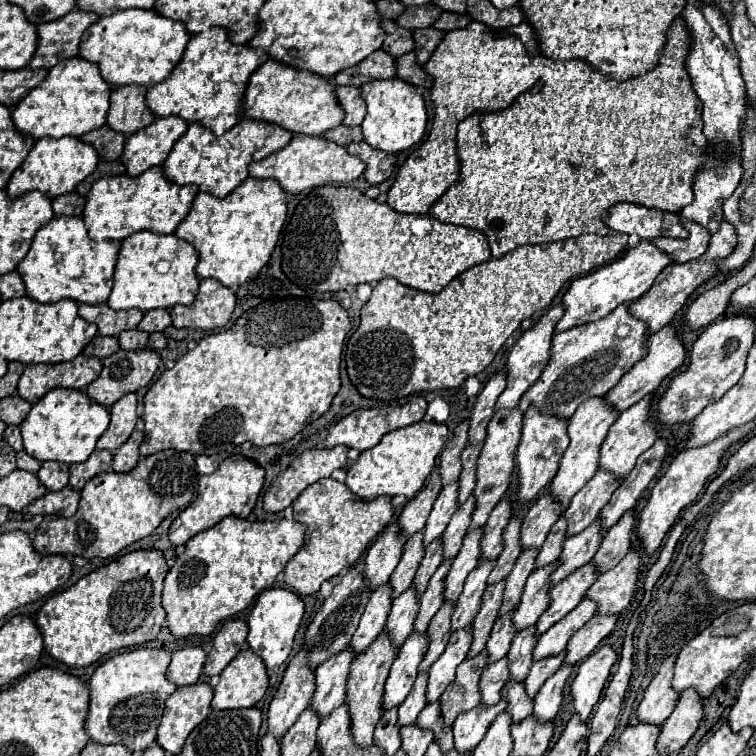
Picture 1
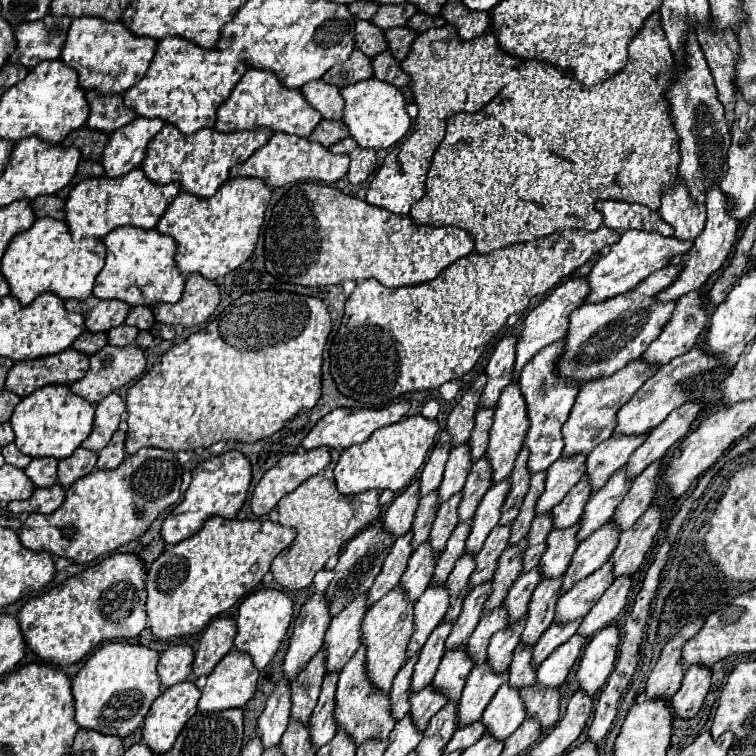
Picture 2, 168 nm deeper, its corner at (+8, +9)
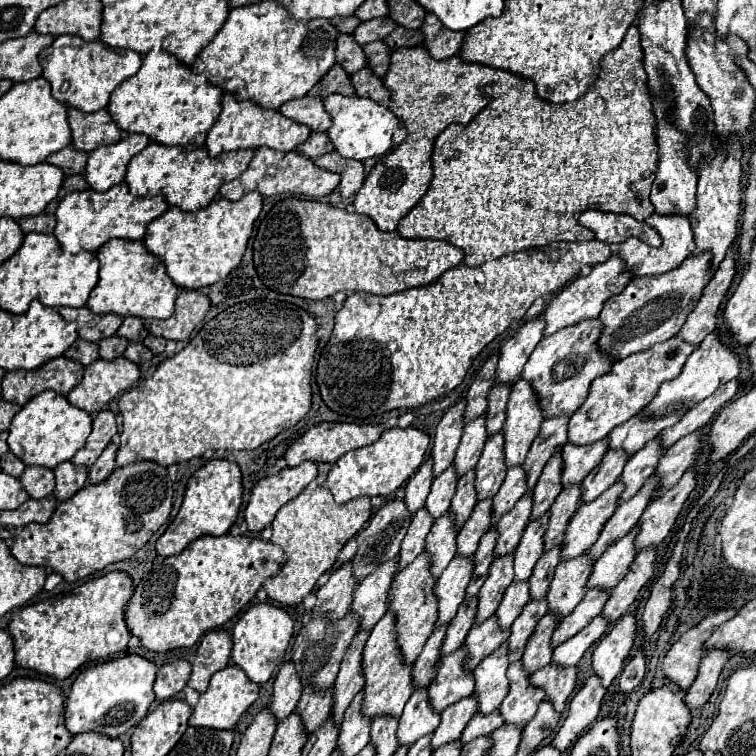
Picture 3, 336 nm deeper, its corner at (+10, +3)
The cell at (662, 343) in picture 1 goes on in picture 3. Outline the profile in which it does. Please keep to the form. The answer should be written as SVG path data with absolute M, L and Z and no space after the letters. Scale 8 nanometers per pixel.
M729 248L725 260L719 264L719 268L717 268L713 280L709 282L709 286L705 286L697 308L689 314L687 322L679 330L677 338L691 342L691 344L701 344L701 340L709 332L715 330L719 308L725 300L727 290L733 284L735 274L737 274L737 258L735 258L735 250Z

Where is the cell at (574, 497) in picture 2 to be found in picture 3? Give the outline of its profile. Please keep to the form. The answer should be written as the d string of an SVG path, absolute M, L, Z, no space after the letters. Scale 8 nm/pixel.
M609 450L603 460L599 462L597 468L593 468L593 472L589 472L585 476L583 484L583 498L581 502L591 502L595 500L601 492L605 492L619 476L621 476L621 466L625 466L629 458L625 458L625 454L621 454L621 450Z

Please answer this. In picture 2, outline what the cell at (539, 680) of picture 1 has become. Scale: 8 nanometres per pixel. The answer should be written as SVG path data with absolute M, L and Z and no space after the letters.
M581 618L569 622L569 624L553 624L549 626L543 636L539 638L539 642L533 646L533 660L531 660L531 666L539 666L559 644L567 642L579 628L581 624Z

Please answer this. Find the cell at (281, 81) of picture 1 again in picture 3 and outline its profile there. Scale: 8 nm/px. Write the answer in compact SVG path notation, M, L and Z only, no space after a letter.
M225 94L221 98L221 114L205 138L205 148L207 148L209 156L217 156L221 152L231 152L231 150L241 150L241 148L255 150L261 146L267 146L267 148L273 148L279 152L291 152L301 142L307 140L309 132L311 130L307 126L291 122L277 110L263 110L263 108L259 110L259 106L253 102L241 102L241 100L235 100L233 96Z

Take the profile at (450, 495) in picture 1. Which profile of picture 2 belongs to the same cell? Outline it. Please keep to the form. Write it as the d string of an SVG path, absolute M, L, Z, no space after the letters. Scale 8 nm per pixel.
M461 444L451 450L443 480L437 488L437 506L447 502L455 492L459 492L465 484L465 478L471 470L471 456L469 456L469 446Z

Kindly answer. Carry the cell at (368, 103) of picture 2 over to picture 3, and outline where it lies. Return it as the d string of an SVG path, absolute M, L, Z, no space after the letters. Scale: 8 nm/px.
M333 94L323 100L325 110L331 114L331 128L327 130L329 140L335 146L335 152L341 154L343 158L355 158L355 160L367 160L373 156L385 156L393 144L393 132L399 128L397 116L369 100L369 98L359 98L359 96L341 96Z

